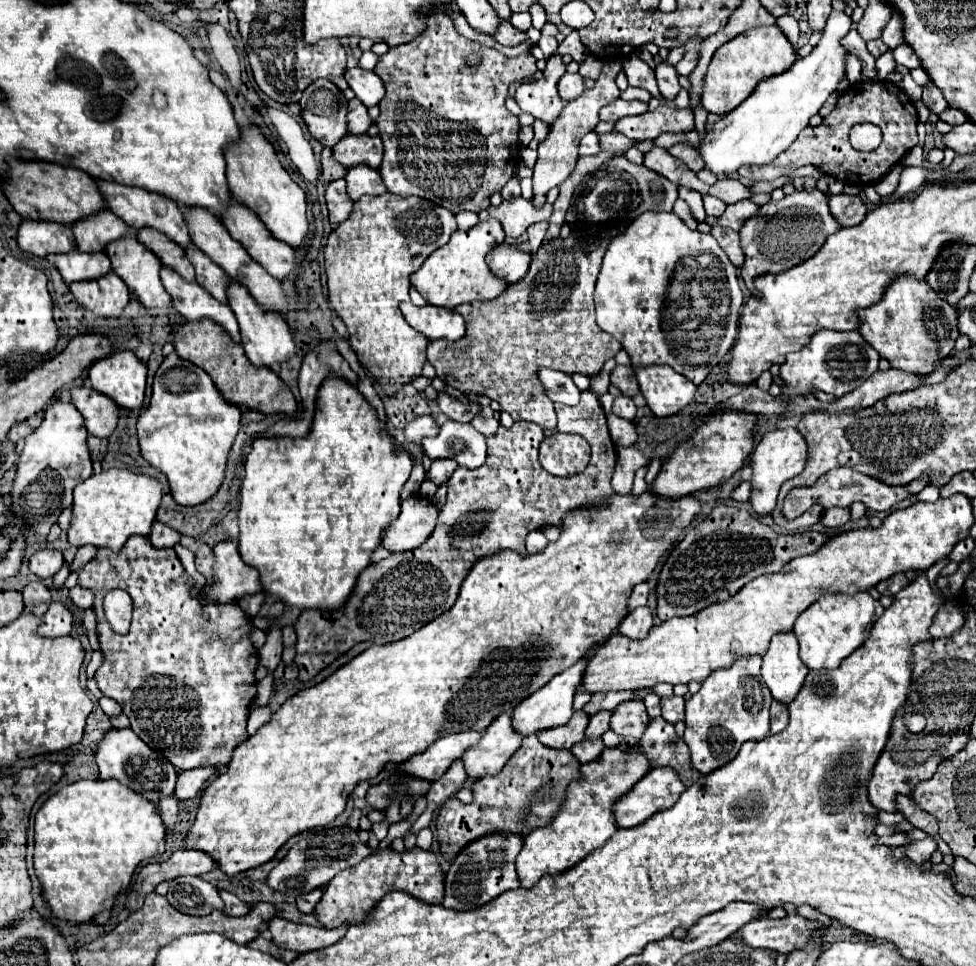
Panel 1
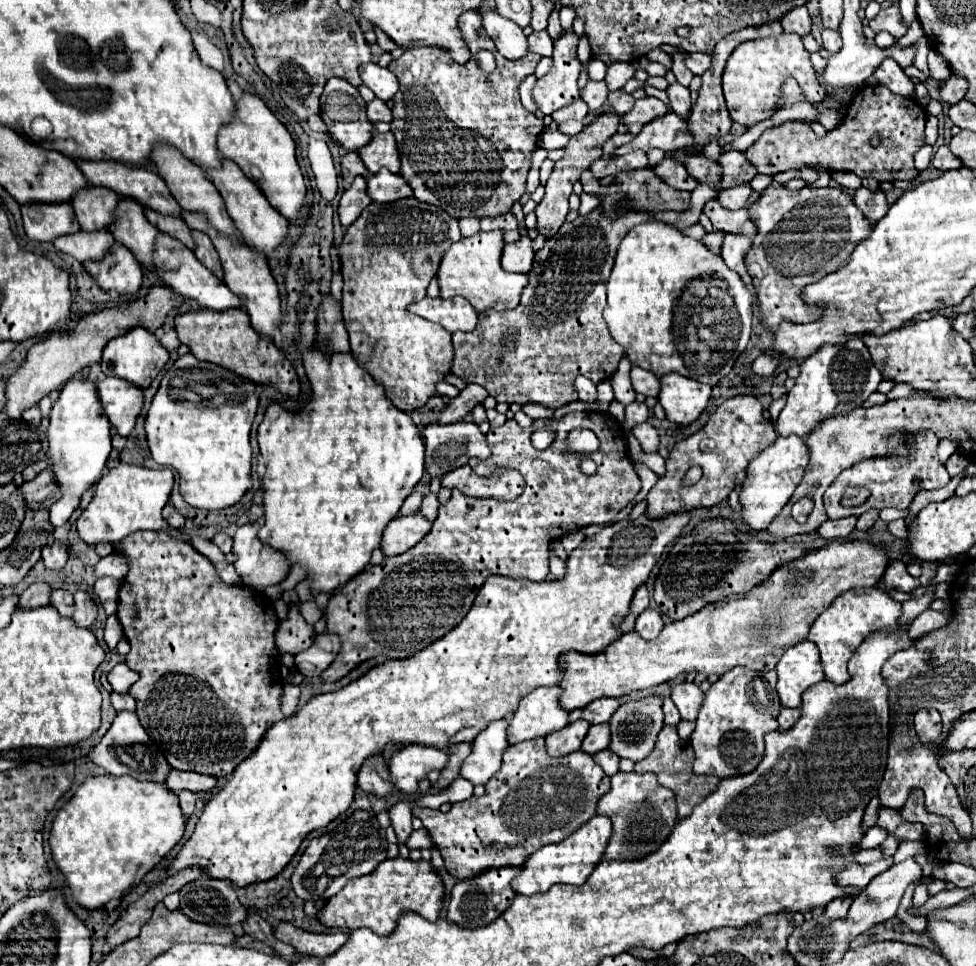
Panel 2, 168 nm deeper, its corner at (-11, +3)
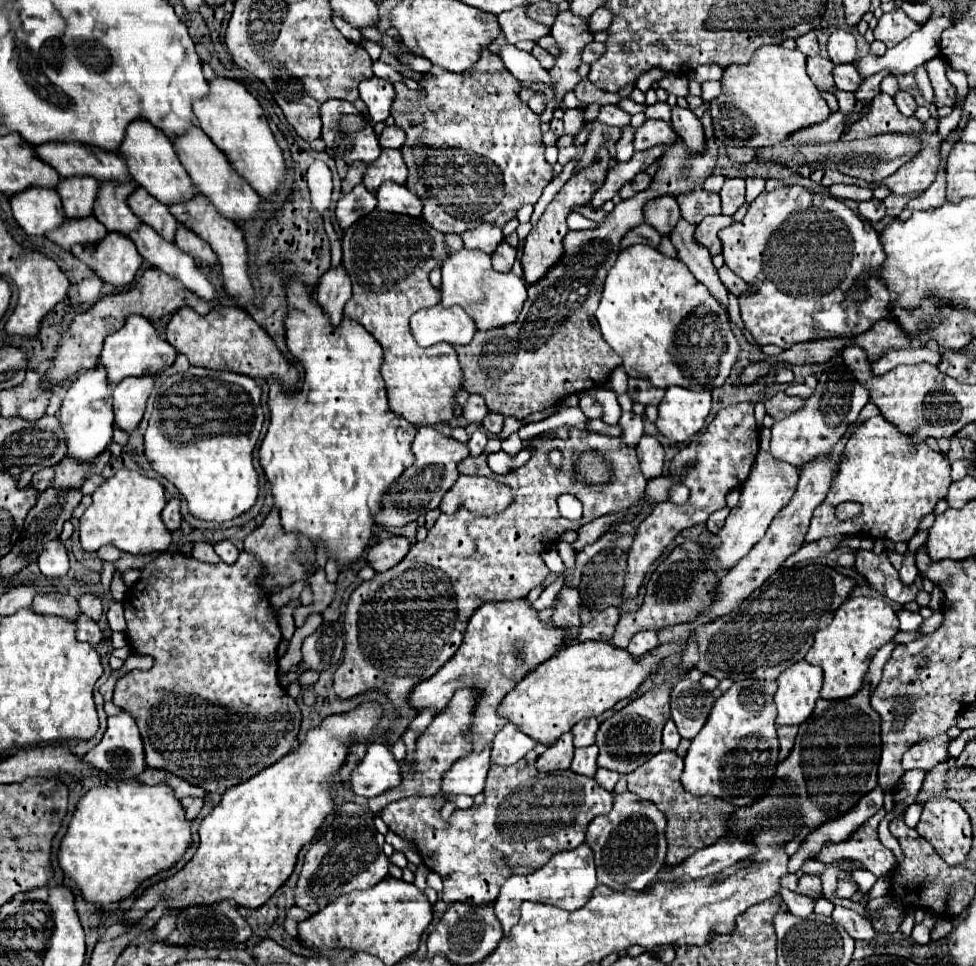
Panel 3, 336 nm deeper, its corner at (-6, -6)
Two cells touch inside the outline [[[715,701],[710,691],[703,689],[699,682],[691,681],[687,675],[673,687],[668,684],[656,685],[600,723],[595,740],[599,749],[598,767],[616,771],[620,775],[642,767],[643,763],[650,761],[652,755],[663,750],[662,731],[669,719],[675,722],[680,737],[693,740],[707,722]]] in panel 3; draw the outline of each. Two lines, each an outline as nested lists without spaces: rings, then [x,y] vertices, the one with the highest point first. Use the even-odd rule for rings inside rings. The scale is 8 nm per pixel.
[[[687,675],[671,688],[670,719],[675,722],[680,737],[693,740],[707,722],[716,700]]]
[[[668,684],[656,685],[654,689],[635,698],[627,706],[617,711],[609,719],[600,723],[595,744],[599,749],[598,767],[626,775],[650,761],[652,755],[663,750],[662,731],[670,719],[670,693]]]

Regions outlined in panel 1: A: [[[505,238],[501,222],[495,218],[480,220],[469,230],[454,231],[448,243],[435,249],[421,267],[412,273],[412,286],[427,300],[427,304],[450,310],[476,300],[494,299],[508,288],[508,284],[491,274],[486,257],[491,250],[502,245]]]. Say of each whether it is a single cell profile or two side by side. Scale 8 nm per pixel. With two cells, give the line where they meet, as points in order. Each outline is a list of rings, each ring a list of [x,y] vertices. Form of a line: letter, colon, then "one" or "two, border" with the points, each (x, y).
A: one

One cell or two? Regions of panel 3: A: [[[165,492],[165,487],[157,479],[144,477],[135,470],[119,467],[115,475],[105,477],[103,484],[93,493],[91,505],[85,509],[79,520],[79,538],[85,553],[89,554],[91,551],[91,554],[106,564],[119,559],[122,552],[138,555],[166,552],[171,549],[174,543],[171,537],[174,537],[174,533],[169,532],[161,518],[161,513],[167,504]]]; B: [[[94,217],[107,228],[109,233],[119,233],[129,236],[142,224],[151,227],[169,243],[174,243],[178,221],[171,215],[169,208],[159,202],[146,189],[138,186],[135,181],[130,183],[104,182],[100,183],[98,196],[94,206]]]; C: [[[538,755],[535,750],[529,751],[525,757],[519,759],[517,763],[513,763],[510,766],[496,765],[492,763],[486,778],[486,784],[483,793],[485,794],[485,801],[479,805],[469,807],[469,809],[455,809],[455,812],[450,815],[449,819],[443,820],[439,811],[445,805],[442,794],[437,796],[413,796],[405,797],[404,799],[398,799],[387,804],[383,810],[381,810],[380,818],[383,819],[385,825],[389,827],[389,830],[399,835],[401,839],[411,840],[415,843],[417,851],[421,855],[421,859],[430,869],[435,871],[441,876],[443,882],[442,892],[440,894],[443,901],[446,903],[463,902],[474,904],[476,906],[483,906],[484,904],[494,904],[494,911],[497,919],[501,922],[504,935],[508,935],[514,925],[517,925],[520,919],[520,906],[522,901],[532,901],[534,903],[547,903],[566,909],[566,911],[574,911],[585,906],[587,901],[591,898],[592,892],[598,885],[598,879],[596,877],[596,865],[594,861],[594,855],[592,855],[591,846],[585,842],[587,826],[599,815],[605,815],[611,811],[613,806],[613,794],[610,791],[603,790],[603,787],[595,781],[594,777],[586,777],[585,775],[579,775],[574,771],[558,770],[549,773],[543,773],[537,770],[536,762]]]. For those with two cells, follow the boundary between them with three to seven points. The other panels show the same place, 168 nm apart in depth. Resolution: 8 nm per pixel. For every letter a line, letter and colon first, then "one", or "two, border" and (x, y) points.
A: two, border (121, 552), (116, 546), (103, 544), (93, 553)
B: two, border (138, 186), (128, 197), (127, 204), (142, 223)
C: two, border (584, 842), (553, 854), (531, 872), (512, 875), (500, 887), (494, 903)

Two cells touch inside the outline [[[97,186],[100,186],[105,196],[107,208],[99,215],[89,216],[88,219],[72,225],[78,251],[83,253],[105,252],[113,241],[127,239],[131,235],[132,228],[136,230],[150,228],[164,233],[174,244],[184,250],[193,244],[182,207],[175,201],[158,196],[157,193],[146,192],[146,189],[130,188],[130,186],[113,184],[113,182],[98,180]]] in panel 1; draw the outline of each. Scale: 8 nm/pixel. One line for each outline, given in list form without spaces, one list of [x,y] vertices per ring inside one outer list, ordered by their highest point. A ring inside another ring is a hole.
[[[98,180],[97,186],[100,186],[100,190],[105,196],[106,206],[110,209],[110,212],[115,213],[117,217],[125,221],[125,224],[129,225],[131,229],[150,228],[164,233],[174,244],[179,245],[184,250],[193,244],[182,207],[175,201],[167,197],[158,196],[157,193],[146,192],[146,189],[130,188],[130,186],[113,184],[113,182]]]
[[[107,207],[99,215],[72,225],[76,249],[83,253],[105,252],[113,241],[127,239],[131,228]]]

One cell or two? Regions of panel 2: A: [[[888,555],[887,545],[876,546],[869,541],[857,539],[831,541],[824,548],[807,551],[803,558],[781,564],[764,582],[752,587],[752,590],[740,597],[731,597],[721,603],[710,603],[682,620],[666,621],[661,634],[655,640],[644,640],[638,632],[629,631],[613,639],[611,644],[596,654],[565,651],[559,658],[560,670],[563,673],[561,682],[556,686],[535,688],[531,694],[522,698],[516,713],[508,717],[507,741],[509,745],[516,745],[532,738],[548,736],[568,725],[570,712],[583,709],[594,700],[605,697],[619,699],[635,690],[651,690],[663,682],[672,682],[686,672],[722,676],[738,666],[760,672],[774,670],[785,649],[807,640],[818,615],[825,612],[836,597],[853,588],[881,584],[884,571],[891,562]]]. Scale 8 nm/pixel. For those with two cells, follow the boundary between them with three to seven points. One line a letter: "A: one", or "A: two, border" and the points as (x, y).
A: two, border (557, 684), (560, 688), (559, 704), (568, 713)

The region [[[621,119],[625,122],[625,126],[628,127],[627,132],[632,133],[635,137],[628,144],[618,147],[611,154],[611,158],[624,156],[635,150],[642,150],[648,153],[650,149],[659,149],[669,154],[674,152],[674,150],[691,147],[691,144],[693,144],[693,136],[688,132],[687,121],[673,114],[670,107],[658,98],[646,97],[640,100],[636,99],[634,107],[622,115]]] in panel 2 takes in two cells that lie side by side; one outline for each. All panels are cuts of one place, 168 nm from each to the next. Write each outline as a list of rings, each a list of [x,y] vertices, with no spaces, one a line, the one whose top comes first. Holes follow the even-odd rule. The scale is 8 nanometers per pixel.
[[[646,97],[635,100],[634,107],[621,116],[629,133],[633,136],[640,134],[644,125],[657,121],[660,117],[671,112],[670,107],[655,97]]]
[[[668,112],[657,121],[644,125],[640,134],[628,144],[618,147],[611,154],[611,158],[624,156],[635,150],[648,153],[650,149],[659,149],[669,154],[674,150],[691,147],[691,144],[693,136],[688,132],[687,121],[673,112]]]

